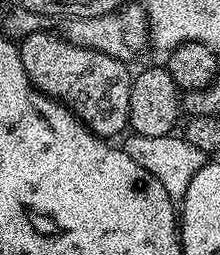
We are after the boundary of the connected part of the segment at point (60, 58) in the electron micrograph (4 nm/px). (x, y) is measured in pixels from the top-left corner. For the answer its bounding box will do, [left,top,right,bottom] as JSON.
[18,31,134,139]

